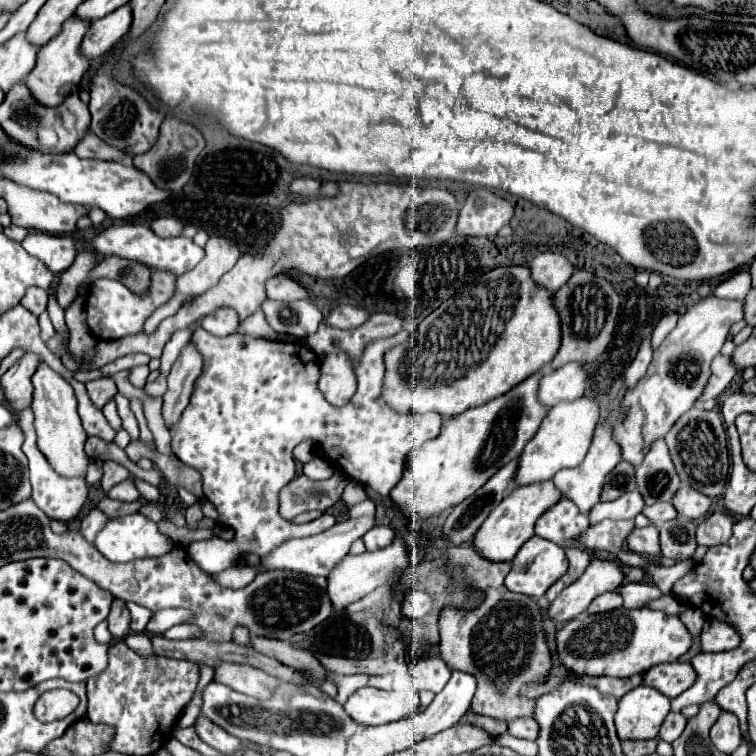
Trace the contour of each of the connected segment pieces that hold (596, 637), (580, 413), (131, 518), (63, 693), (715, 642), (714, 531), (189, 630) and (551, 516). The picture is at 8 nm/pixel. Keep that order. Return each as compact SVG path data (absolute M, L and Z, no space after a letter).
M615 609L601 615L579 615L557 633L557 653L565 669L583 675L631 677L659 663L677 661L693 645L693 635L677 615L655 609Z
M579 397L571 403L557 403L555 407L551 407L537 435L527 443L527 447L521 453L515 485L547 481L547 479L553 479L557 471L579 465L589 451L591 435L599 423L599 415L601 415L601 407L591 397Z
M133 513L123 519L107 521L105 527L95 537L95 547L99 549L99 553L103 557L107 557L113 563L129 563L129 561L145 559L145 557L161 557L167 551L171 551L173 541L167 535L159 533L157 523L153 523L151 519L147 519L141 513Z
M67 689L47 691L35 703L35 717L39 721L47 723L47 721L63 719L65 715L69 715L69 691Z
M705 617L705 625L701 631L701 647L703 651L731 651L741 643L739 631L731 627L729 623L723 623L719 619Z
M713 513L709 519L701 521L697 527L697 543L699 545L721 545L731 537L733 521L727 513Z
M175 625L163 633L167 639L195 639L199 635L197 627L191 625Z
M561 499L535 525L535 533L559 547L571 547L571 517L585 517L569 499Z

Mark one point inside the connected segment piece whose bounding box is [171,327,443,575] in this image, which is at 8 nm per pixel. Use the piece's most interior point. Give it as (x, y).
(255, 399)

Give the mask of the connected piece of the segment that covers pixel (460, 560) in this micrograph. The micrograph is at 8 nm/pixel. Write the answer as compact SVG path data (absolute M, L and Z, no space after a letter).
M469 545L447 547L445 555L453 567L453 575L459 581L469 579L477 589L483 589L485 599L471 611L453 607L441 611L441 659L449 669L467 671L477 679L477 691L471 703L473 713L505 721L533 717L535 703L523 699L519 687L531 683L531 679L547 679L551 675L551 651L545 639L543 609L535 599L507 591L503 579L511 567L509 563L489 561Z

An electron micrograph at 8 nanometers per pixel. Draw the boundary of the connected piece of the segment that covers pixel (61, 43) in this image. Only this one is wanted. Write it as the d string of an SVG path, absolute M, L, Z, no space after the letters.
M73 15L73 17L69 17L63 23L63 31L37 51L37 65L27 75L25 83L27 83L27 87L31 89L31 93L35 95L35 99L39 103L45 103L49 107L55 107L55 105L63 103L63 99L67 95L71 95L71 93L77 91L81 77L89 69L87 57L81 55L81 41L83 41L83 35L87 33L89 27L91 27L91 21Z

